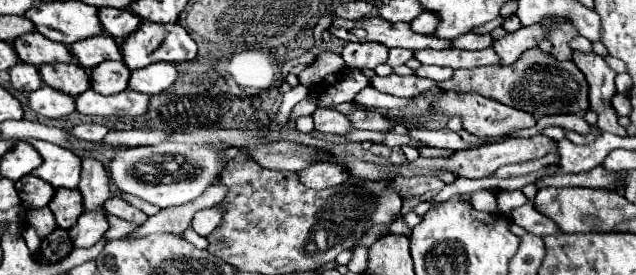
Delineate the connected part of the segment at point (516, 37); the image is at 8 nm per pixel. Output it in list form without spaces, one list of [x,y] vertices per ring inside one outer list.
[[[540,25],[522,27],[514,33],[506,33],[502,39],[496,39],[492,43],[492,49],[500,57],[500,65],[512,65],[526,49],[536,47],[540,39],[544,39],[546,33],[542,33]]]

